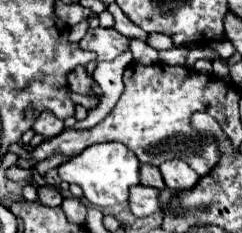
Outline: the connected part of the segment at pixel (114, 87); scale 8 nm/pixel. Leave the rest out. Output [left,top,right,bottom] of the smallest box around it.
[74,49,133,129]

